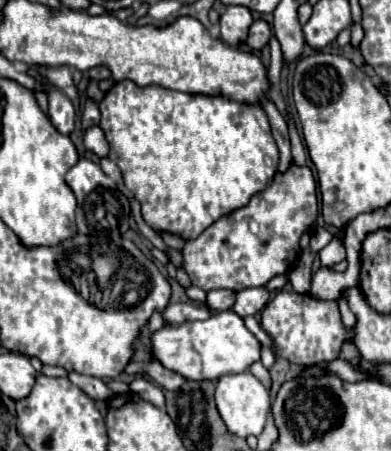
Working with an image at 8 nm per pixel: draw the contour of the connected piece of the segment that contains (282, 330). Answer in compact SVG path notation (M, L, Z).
M278 291L276 297L270 299L262 309L260 325L272 337L276 357L288 359L296 365L332 361L340 355L346 341L354 341L354 331L348 331L342 323L338 301L322 301L308 293Z

